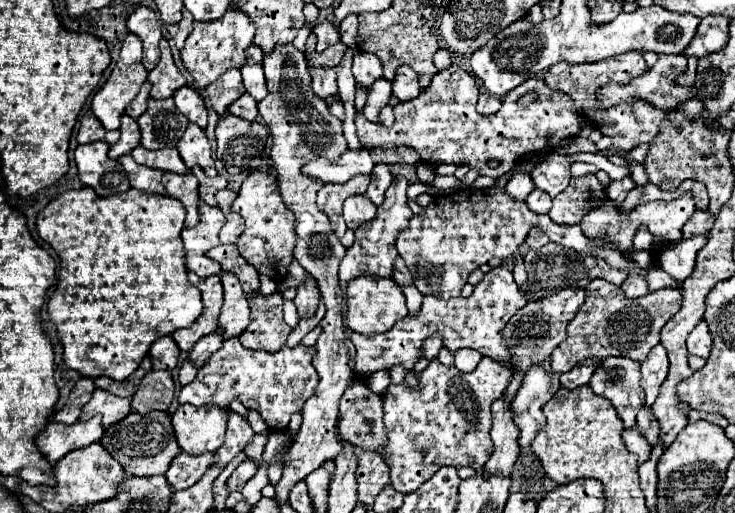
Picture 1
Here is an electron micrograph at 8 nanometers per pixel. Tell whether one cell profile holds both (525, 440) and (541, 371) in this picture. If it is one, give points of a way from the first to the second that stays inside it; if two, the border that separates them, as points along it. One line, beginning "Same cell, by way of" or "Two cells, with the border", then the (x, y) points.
Same cell, by way of (520, 416)

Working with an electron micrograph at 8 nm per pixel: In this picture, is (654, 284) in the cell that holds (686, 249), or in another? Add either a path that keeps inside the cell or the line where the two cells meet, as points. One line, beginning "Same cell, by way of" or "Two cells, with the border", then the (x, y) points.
Two cells, with the border (659, 267), (661, 267), (665, 272), (667, 272), (667, 274), (670, 274), (673, 278), (676, 278), (678, 281), (683, 282)

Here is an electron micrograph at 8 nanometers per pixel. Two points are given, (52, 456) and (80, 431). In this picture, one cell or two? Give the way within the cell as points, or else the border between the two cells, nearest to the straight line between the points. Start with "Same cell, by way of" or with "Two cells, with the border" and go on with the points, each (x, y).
Same cell, by way of (66, 444)

